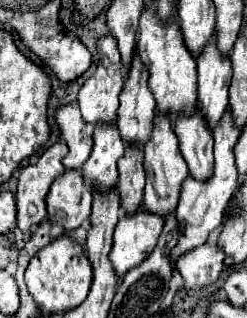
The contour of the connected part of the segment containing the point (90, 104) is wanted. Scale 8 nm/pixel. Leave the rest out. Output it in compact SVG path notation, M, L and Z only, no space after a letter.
M112 35L98 41L100 61L92 77L84 81L78 93L78 105L86 123L114 123L118 111L118 95L124 87L120 53Z

